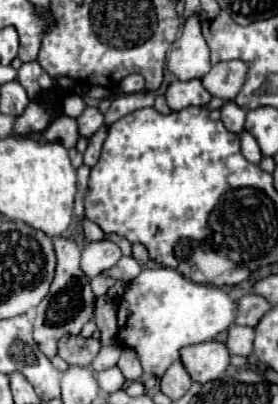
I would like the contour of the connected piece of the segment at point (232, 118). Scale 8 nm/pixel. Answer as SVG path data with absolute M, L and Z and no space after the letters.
M226 101L222 107L220 107L220 119L222 123L226 125L228 131L232 133L240 133L244 131L244 121L246 121L246 111L242 107L238 107L234 101Z

